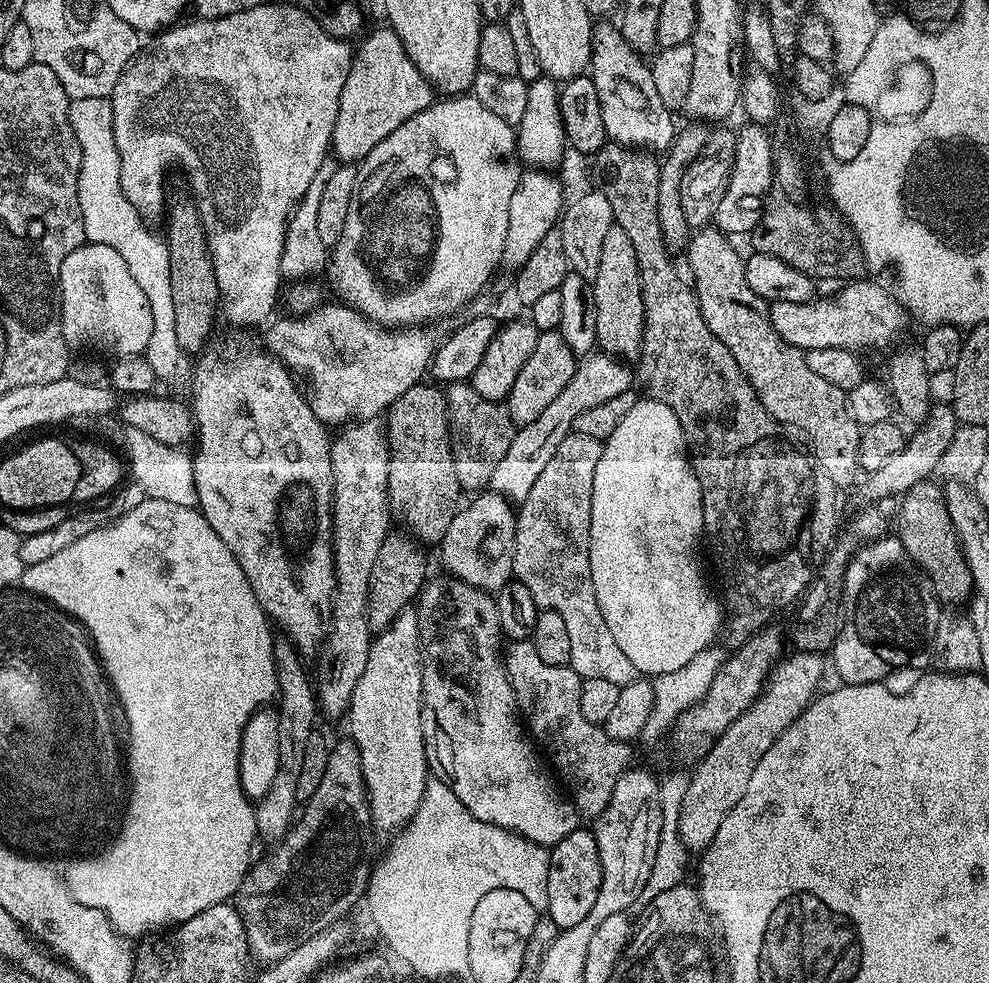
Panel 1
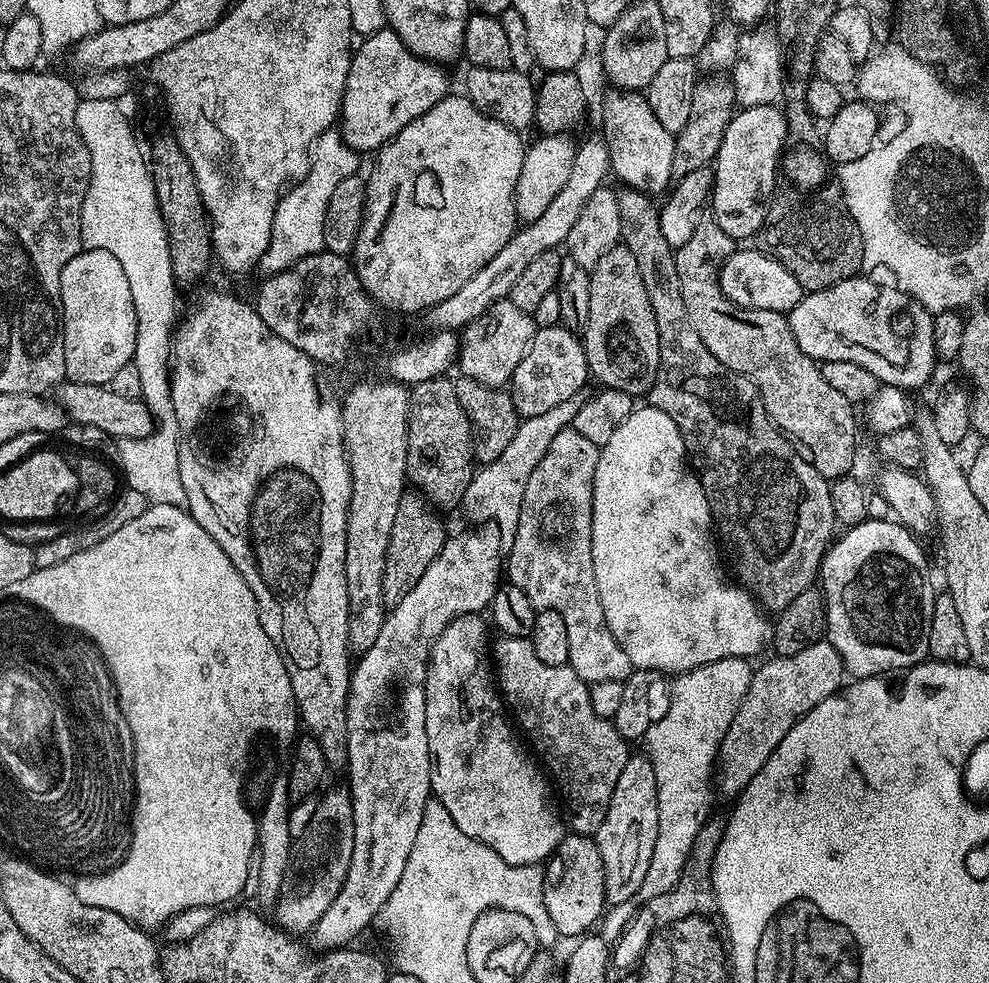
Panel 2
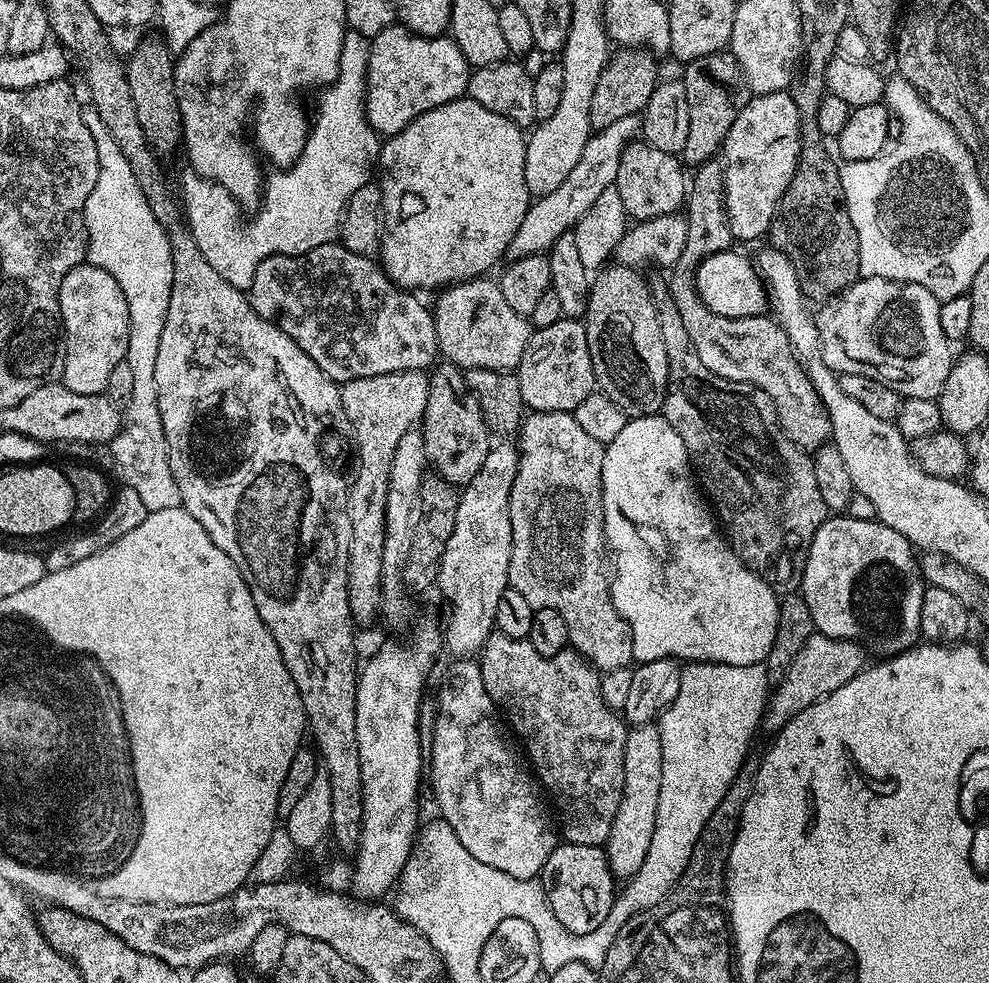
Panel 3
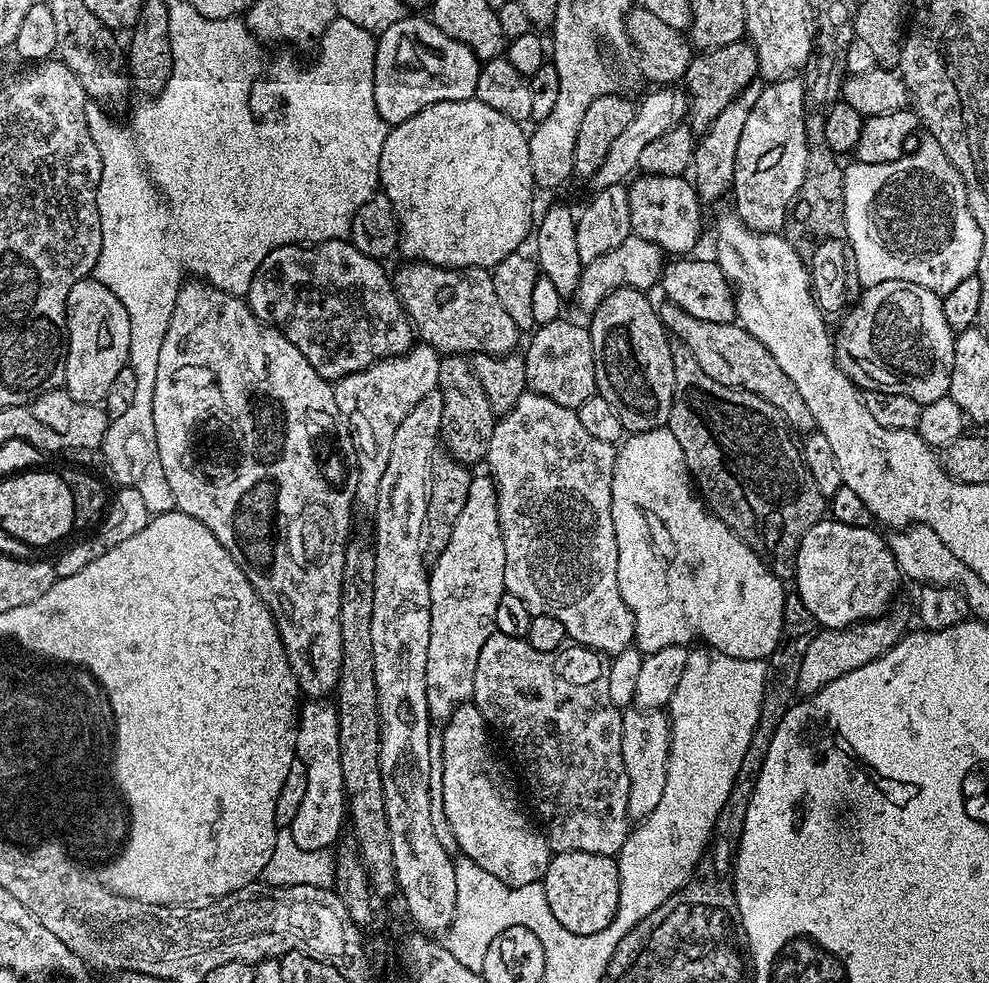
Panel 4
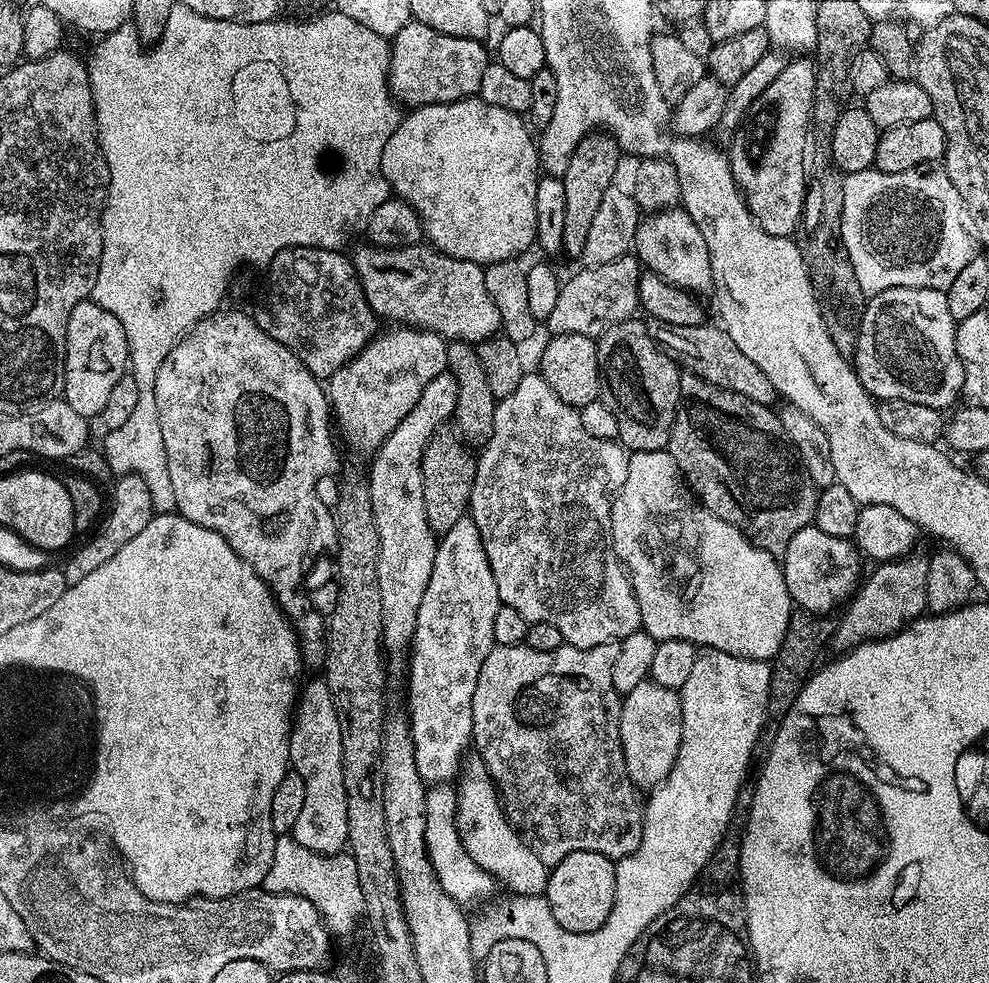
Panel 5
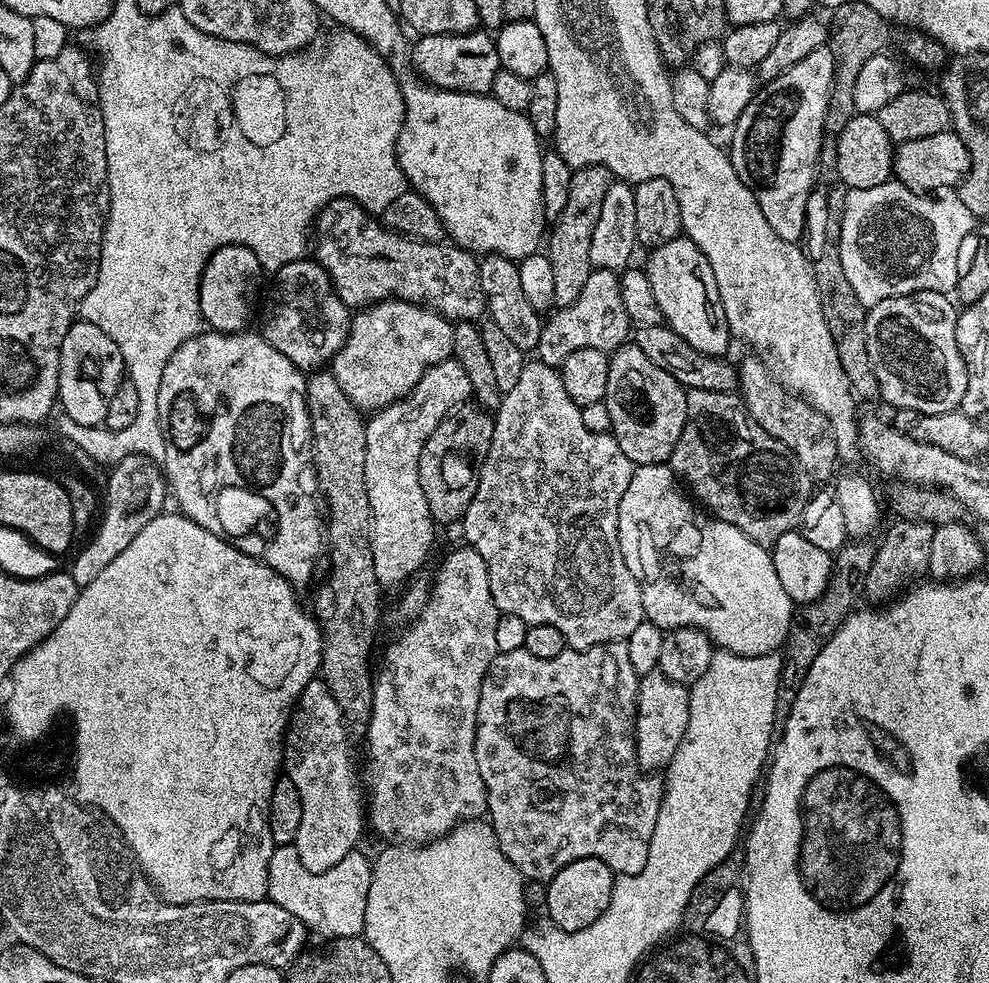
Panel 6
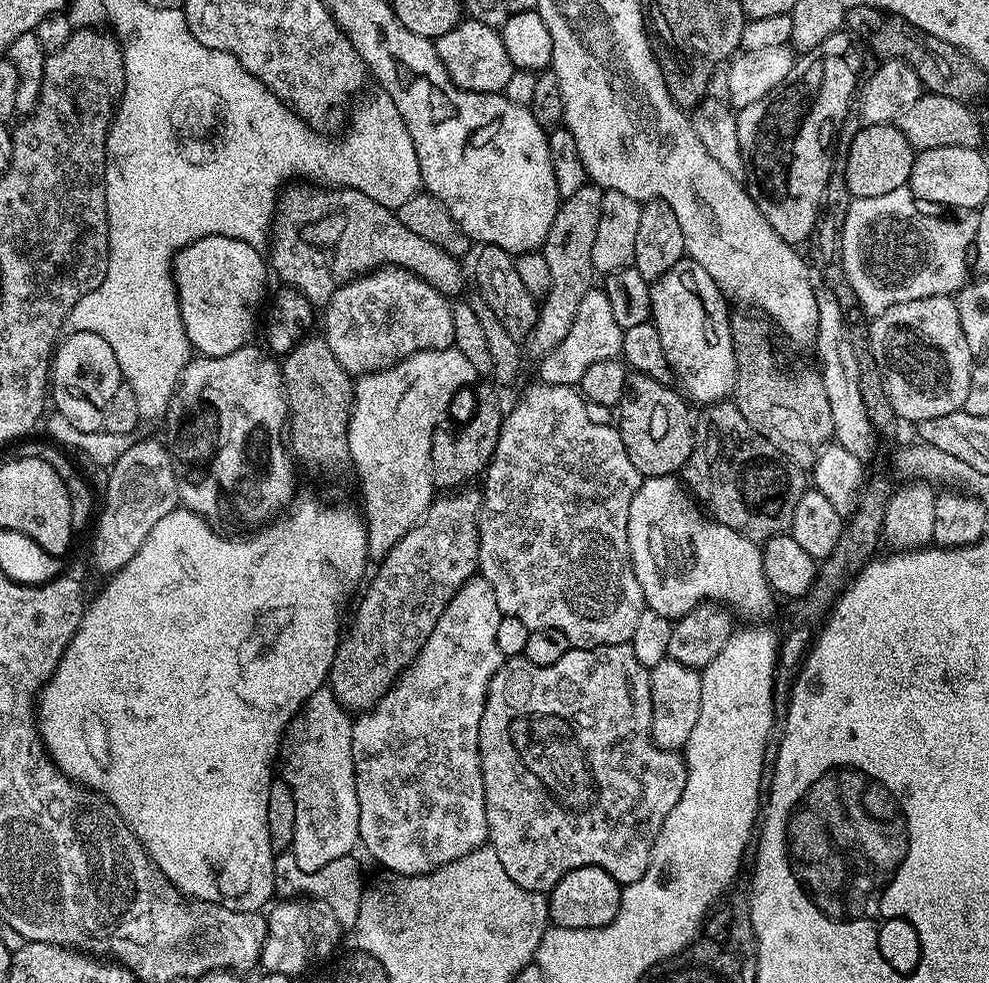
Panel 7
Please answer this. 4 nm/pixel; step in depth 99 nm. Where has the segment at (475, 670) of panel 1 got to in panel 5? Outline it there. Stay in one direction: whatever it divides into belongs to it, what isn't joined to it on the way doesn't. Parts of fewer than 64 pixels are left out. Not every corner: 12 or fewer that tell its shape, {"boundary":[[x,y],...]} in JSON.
{"boundary":[[476,754],[456,829],[466,854],[517,896],[544,896],[549,865],[505,816]]}

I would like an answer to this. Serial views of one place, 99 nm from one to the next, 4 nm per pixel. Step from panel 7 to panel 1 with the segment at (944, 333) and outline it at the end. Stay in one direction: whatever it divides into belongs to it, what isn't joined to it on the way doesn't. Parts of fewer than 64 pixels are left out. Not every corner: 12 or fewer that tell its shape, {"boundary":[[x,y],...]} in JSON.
{"boundary":[[868,278],[768,317],[801,350],[891,349],[909,313]]}

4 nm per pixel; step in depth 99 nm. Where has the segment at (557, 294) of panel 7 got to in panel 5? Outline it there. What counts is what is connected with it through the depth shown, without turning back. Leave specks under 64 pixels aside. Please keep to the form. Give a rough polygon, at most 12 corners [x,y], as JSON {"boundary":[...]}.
{"boundary":[[588,133],[564,168],[564,252],[579,258],[620,168],[612,136]]}

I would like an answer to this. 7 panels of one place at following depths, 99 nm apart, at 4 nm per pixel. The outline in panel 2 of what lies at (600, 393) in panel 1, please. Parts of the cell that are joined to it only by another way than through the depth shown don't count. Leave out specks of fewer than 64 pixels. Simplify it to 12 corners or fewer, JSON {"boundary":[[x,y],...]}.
{"boundary":[[575,396],[521,419],[494,462],[473,471],[462,512],[514,542],[526,482],[571,425]]}

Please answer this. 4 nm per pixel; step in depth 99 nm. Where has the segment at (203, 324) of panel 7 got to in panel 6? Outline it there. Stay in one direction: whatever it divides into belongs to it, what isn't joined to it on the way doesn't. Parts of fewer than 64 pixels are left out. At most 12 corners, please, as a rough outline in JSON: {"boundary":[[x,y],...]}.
{"boundary":[[219,248],[200,279],[200,314],[217,332],[247,329],[262,292],[254,250]]}

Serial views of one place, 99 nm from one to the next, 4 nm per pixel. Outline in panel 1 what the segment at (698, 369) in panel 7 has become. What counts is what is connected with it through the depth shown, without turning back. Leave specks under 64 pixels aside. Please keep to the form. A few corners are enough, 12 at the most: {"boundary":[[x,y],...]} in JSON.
{"boundary":[[615,23],[592,29],[608,140],[660,154],[673,109]]}

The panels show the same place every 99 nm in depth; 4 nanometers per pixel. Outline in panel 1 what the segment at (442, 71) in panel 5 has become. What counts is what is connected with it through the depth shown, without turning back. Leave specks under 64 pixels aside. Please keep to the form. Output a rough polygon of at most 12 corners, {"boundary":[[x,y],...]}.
{"boundary":[[391,26],[359,41],[331,146],[363,160],[434,102]]}

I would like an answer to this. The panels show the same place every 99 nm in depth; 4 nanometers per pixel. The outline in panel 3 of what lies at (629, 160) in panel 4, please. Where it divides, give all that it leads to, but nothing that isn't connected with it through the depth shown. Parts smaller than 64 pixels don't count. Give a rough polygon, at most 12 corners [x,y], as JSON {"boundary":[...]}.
{"boundary":[[639,115],[591,133],[558,190],[533,199],[512,260],[573,231],[642,128]]}

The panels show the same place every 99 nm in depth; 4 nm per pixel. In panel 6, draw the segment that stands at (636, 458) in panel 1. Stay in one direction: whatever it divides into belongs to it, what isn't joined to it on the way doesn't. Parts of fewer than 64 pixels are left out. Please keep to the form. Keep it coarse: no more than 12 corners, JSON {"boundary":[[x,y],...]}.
{"boundary":[[633,467],[618,542],[654,626],[783,649],[771,551]]}

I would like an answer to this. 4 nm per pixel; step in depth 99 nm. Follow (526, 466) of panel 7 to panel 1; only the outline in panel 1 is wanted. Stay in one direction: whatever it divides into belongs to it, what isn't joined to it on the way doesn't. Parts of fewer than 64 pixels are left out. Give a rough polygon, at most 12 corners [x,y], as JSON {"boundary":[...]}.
{"boundary":[[568,433],[519,501],[512,574],[584,680],[638,679],[598,610],[601,441]]}

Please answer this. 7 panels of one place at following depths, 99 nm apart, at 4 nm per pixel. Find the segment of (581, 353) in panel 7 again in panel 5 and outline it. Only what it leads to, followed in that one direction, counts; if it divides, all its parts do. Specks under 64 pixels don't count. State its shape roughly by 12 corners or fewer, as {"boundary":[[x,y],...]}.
{"boundary":[[629,254],[561,283],[549,333],[599,338],[640,308]]}

